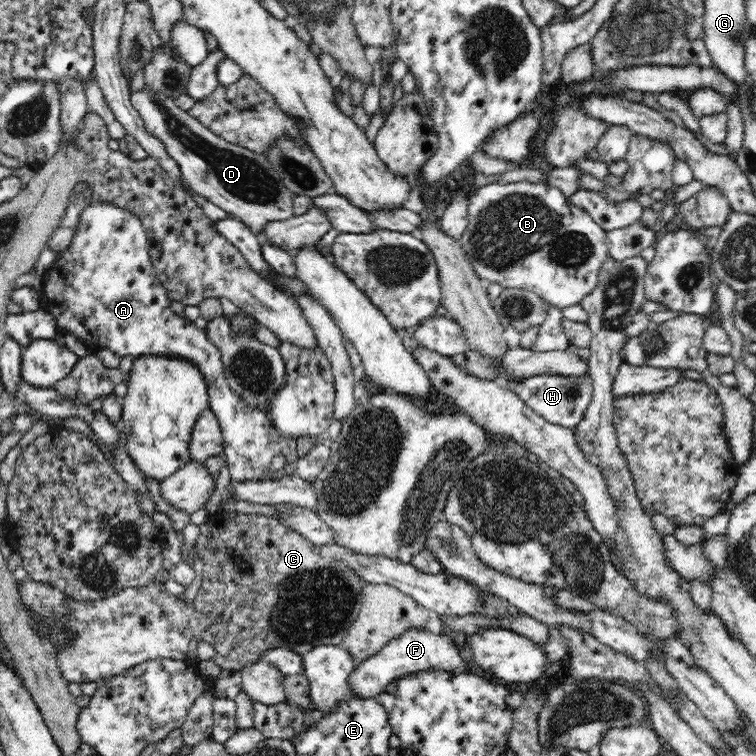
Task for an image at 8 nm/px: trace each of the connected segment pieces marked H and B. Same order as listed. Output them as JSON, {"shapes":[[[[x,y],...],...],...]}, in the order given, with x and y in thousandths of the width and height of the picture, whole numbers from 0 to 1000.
{"shapes":[[[[779,496],[772,497],[704,497],[669,508],[669,516],[687,524],[690,532],[713,548],[720,556],[738,561],[746,566],[758,567],[767,558],[774,542],[782,533],[784,524],[784,507]]],[[[697,238],[665,246],[660,242],[643,243],[627,250],[618,276],[619,299],[607,324],[643,376],[659,373],[665,380],[702,384],[729,407],[741,411],[769,403],[770,397],[791,378],[794,357],[806,339],[802,307],[776,280],[754,272],[739,249]]]]}

